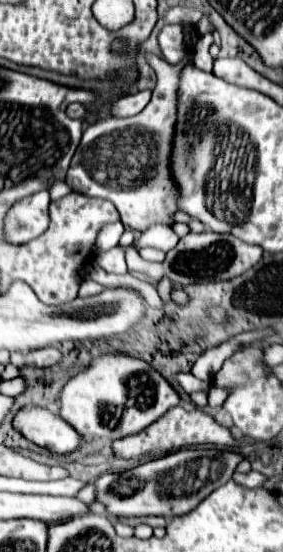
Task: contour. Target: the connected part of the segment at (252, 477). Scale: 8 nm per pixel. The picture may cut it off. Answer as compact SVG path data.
M249 471L249 473L235 473L233 479L237 483L241 483L241 485L245 485L245 487L261 487L267 477L261 475L261 473L257 473L257 471Z

